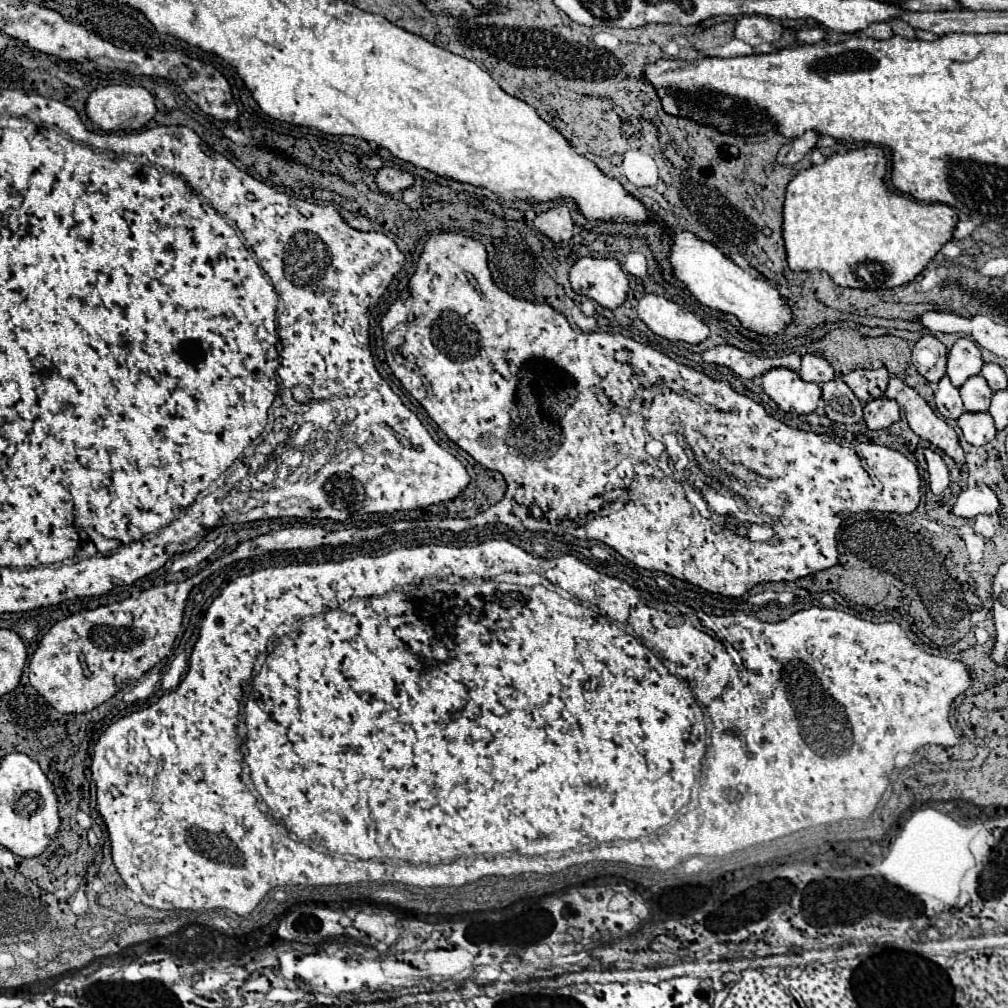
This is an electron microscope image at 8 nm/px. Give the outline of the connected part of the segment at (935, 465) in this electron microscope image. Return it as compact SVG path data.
M924 449L924 455L926 455L926 463L928 463L930 489L932 489L932 493L940 495L940 493L950 485L950 479L948 479L948 467L946 467L944 459L942 459L936 451Z

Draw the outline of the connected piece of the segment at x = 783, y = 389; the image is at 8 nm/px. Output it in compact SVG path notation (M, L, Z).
M774 367L762 375L764 391L784 411L808 415L818 407L822 389L816 383L806 383L796 371Z

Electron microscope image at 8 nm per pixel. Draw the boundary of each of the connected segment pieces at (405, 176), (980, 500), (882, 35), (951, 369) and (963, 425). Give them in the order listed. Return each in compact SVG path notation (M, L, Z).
M384 167L378 171L376 175L376 183L382 191L386 193L396 193L396 191L404 191L408 189L414 179L408 171L400 171L400 169L392 169L392 167Z
M974 485L974 487L966 487L958 495L952 511L958 517L976 517L976 515L992 515L998 511L998 507L1000 501L988 485Z
M874 23L864 29L864 35L870 39L890 39L894 33L888 23Z
M962 337L954 343L954 347L948 353L948 377L954 387L960 387L968 377L974 377L980 373L984 361L980 355L980 349L976 343L968 337Z
M988 411L982 413L962 413L958 419L958 427L964 433L964 439L970 445L986 445L988 441L992 441L996 437L996 427L994 427L994 419L990 419Z

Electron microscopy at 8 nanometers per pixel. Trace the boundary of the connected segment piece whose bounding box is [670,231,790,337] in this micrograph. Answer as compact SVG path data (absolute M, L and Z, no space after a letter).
M676 233L672 235L672 255L670 263L674 267L676 277L686 283L688 291L704 305L732 313L736 315L742 325L750 331L762 333L762 335L776 335L780 333L786 323L790 321L790 307L786 299L770 287L766 281L752 277L744 269L740 269L736 263L732 263L720 249L716 249L712 243L706 243L698 239L694 233Z

